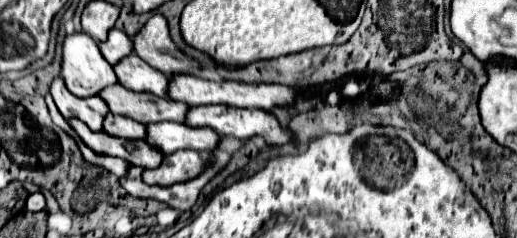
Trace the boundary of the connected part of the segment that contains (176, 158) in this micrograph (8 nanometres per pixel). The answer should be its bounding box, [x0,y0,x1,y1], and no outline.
[141,151,207,187]

